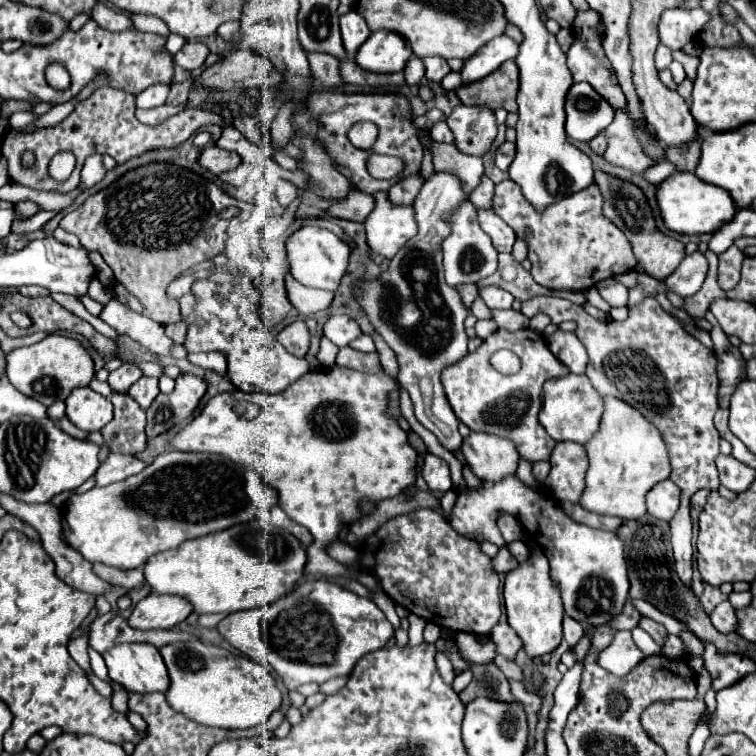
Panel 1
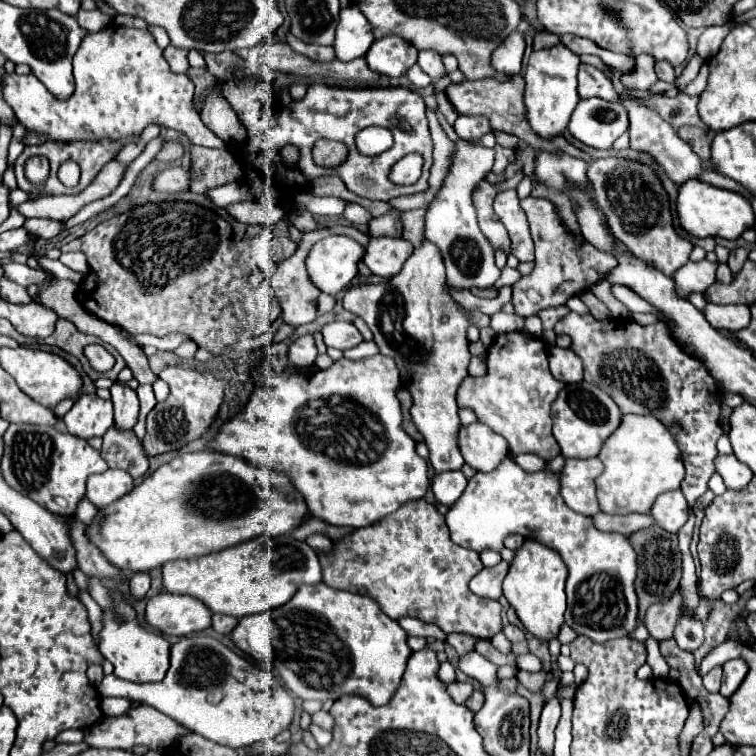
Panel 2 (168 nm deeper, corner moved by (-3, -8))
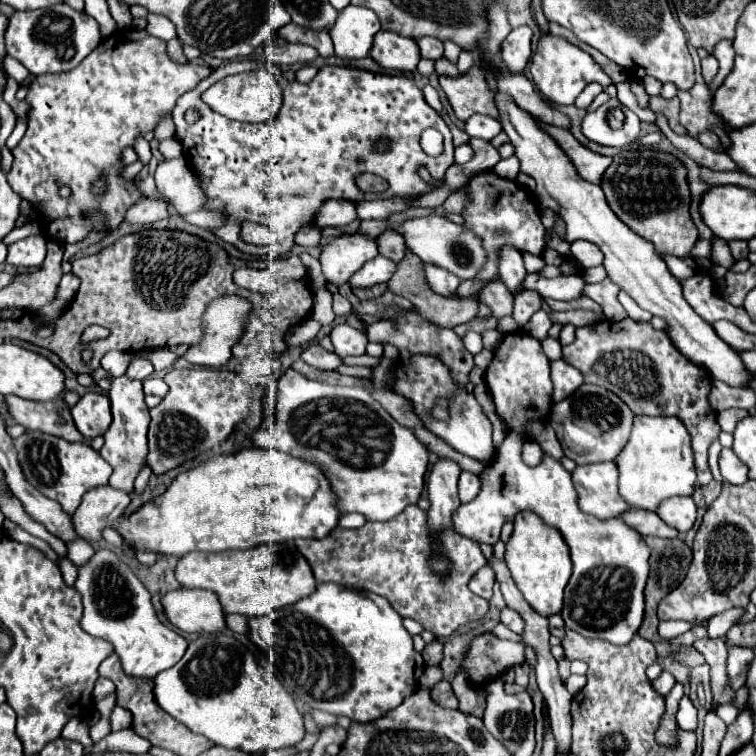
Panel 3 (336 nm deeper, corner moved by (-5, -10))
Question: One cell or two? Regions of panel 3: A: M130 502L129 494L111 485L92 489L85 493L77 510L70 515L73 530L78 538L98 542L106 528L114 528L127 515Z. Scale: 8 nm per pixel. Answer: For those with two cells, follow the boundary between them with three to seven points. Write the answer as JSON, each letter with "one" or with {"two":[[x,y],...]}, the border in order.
{"A":"one"}

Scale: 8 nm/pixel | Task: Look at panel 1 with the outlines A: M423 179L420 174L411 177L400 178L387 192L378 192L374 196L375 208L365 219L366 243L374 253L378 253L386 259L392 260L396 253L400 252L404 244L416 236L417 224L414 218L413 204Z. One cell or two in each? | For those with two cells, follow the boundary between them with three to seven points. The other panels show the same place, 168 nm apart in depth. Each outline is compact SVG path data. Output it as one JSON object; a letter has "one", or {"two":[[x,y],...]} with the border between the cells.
{"A":{"two":[[387,192],[387,198],[393,204],[412,206]]}}

